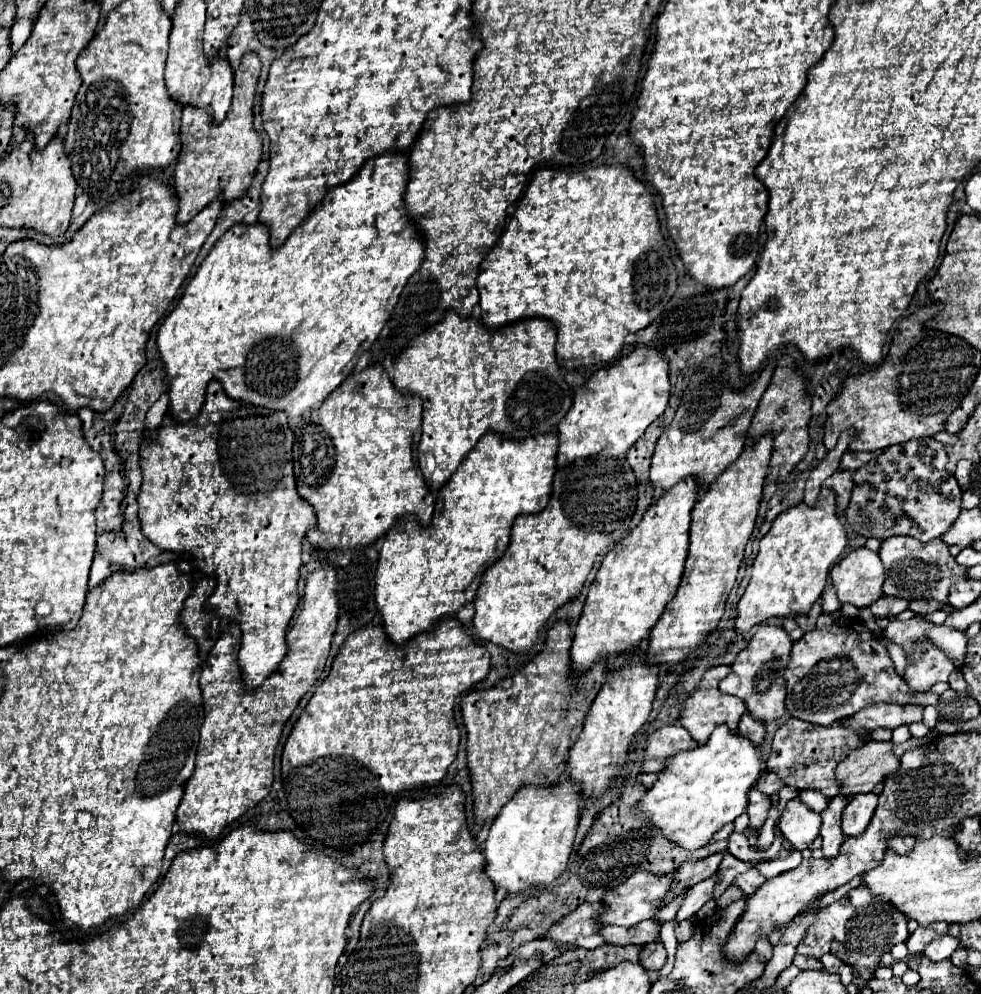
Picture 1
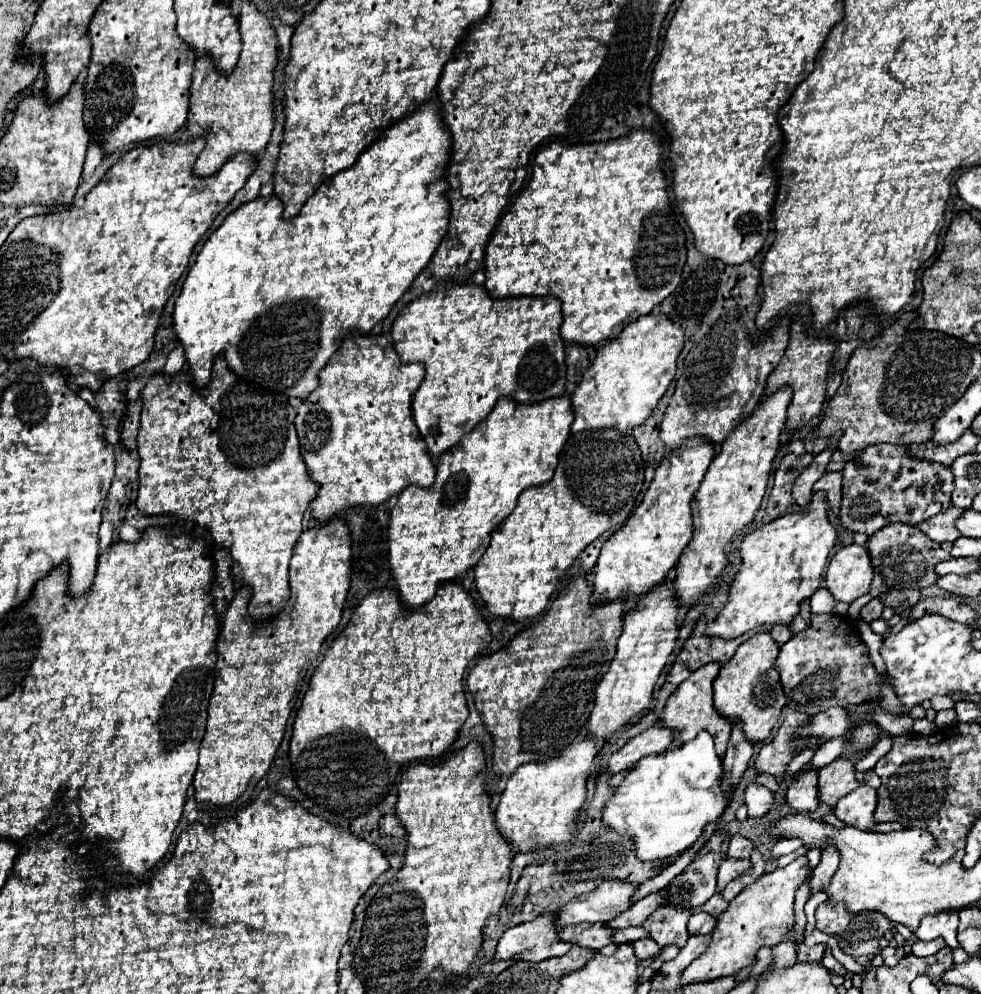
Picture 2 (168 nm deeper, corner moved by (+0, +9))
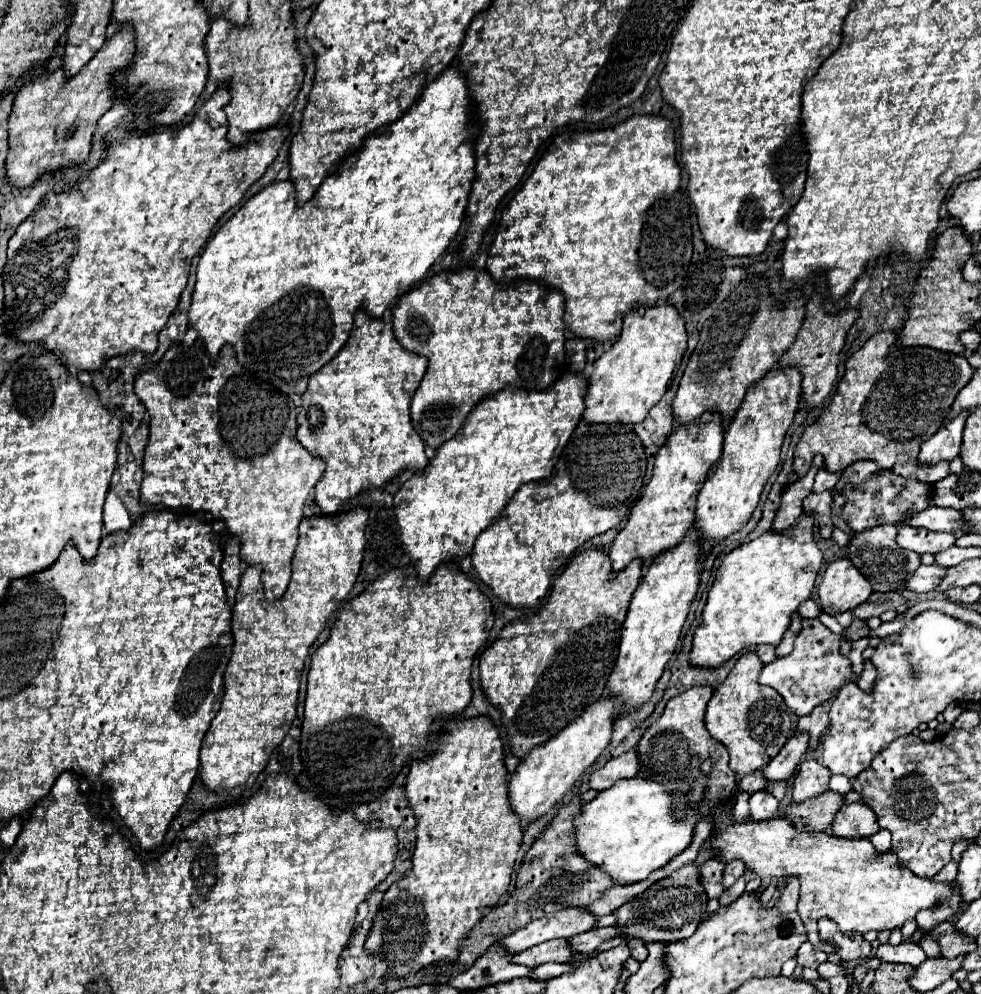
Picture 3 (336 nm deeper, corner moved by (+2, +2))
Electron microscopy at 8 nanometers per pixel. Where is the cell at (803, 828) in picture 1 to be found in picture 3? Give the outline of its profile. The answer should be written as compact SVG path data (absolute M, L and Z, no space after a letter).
M804 760L800 764L800 770L794 778L794 786L792 786L792 796L794 802L804 802L814 794L820 794L820 790L828 788L828 780L830 780L830 770L826 766L822 766L816 760Z

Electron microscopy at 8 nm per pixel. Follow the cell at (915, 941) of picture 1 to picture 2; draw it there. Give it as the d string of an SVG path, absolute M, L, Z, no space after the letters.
M932 913L924 917L924 921L916 931L916 937L920 941L932 941L936 937L942 937L948 947L956 949L958 947L956 929L958 929L958 913Z

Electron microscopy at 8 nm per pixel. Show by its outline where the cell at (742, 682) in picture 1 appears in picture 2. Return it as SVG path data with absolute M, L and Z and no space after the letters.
M756 633L744 641L736 655L722 665L714 681L714 707L730 723L742 723L742 731L750 743L766 743L774 727L778 725L780 713L786 705L782 683L774 667L778 655L778 645L770 633Z

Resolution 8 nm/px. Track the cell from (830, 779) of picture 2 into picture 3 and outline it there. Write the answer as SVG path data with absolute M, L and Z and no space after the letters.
M826 790L824 794L810 798L802 804L790 804L786 808L786 818L794 820L800 828L814 828L814 830L826 830L838 808L844 804L844 796L836 794L834 790Z

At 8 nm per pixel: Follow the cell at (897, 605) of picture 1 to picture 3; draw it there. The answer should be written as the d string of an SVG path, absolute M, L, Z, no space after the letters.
M854 618L852 620L852 624L848 626L848 638L854 642L854 640L860 640L860 638L864 638L864 636L868 636L868 632L870 632L870 628L868 628L868 624L864 622L864 620L858 620L858 618Z

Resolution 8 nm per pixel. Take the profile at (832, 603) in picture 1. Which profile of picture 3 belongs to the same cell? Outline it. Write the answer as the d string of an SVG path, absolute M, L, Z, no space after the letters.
M806 600L800 608L798 608L798 614L800 618L818 618L820 616L820 606L814 602L814 600Z

